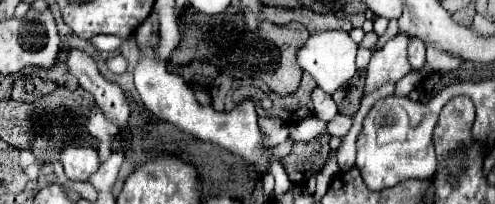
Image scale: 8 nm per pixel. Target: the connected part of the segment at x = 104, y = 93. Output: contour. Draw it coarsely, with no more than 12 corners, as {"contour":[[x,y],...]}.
{"contour":[[72,49],[68,69],[94,101],[126,127],[130,103],[98,63]]}

